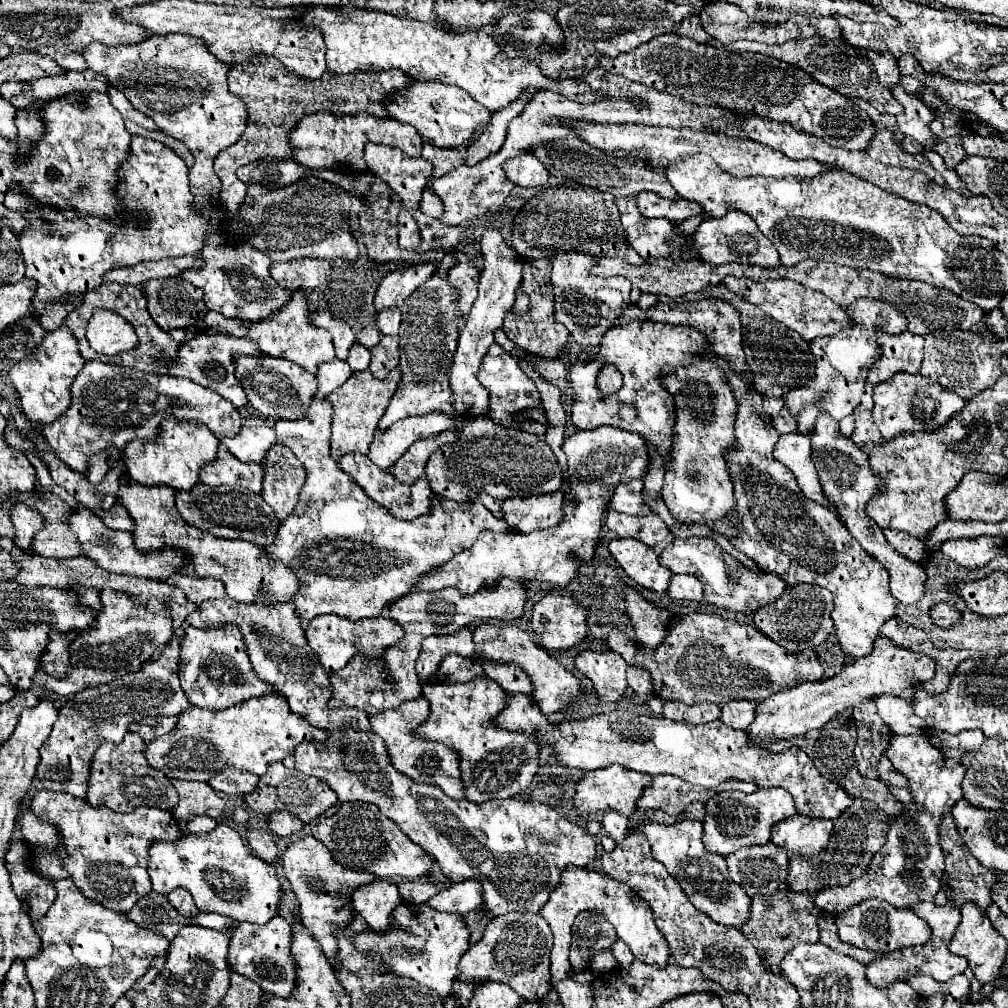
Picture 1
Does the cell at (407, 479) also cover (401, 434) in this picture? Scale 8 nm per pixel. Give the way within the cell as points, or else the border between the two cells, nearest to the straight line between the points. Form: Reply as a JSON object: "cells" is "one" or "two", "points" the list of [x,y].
{"cells":"two","points":[[389,470],[416,441],[445,432]]}

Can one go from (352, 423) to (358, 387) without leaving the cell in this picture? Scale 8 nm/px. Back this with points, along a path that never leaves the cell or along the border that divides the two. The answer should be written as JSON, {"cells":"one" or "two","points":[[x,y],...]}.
{"cells":"one","points":[[354,405]]}

